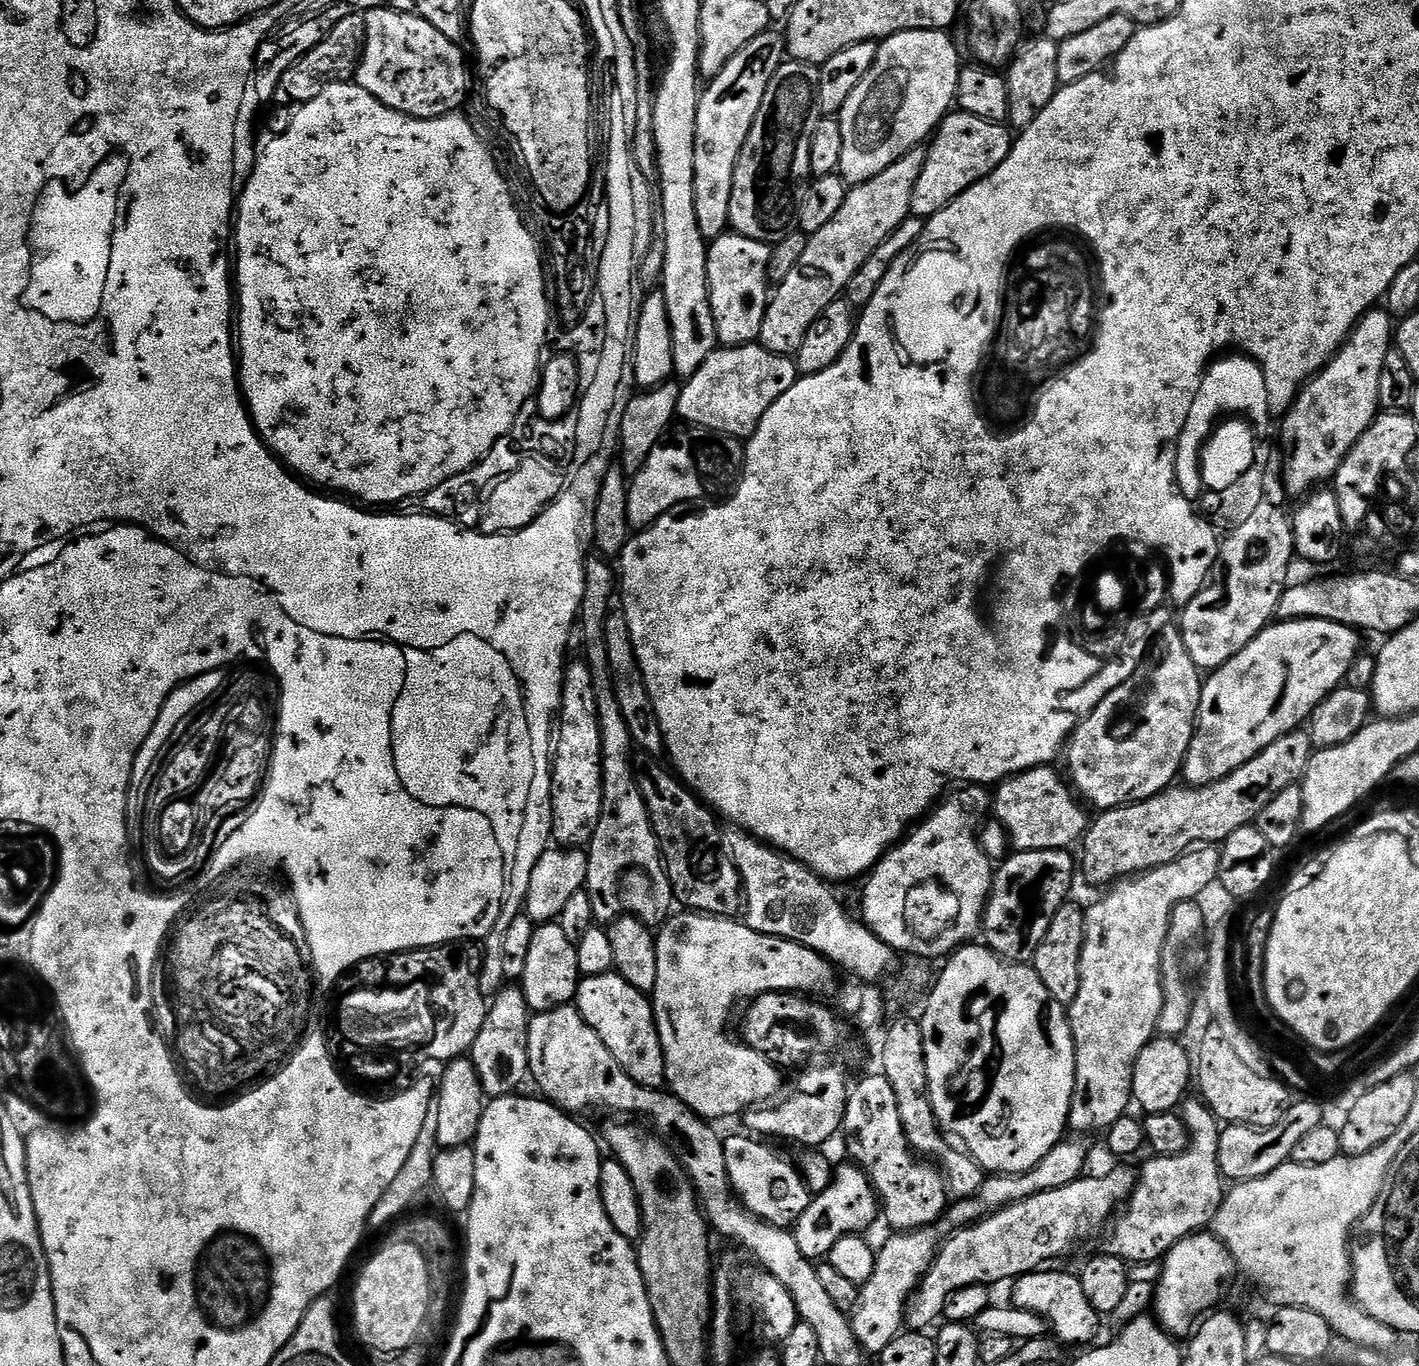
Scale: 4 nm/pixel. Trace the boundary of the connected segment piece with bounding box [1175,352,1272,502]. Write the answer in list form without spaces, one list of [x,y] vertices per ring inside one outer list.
[[[1241,353],[1226,354],[1213,361],[1205,371],[1193,405],[1186,416],[1179,442],[1176,444],[1175,472],[1179,489],[1187,500],[1199,501],[1204,492],[1201,482],[1201,454],[1204,445],[1215,431],[1217,422],[1227,416],[1244,417],[1253,426],[1257,435],[1263,436],[1270,428],[1272,413],[1269,410],[1269,395],[1266,391],[1265,374],[1252,357]]]

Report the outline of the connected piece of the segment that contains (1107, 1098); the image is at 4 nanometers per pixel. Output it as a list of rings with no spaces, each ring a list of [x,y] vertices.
[[[1197,846],[1187,852],[1184,852],[1174,862],[1166,862],[1162,866],[1152,868],[1149,872],[1139,873],[1131,879],[1125,878],[1117,880],[1115,884],[1107,889],[1108,892],[1104,896],[1101,904],[1096,904],[1091,909],[1085,911],[1086,918],[1086,934],[1082,942],[1082,962],[1080,963],[1080,985],[1078,986],[1078,998],[1074,998],[1074,1002],[1067,1005],[1068,1025],[1072,1028],[1072,1037],[1074,1038],[1074,1046],[1076,1047],[1076,1081],[1074,1082],[1074,1098],[1072,1099],[1072,1109],[1068,1115],[1068,1128],[1076,1132],[1100,1132],[1103,1133],[1114,1122],[1118,1122],[1118,1118],[1122,1118],[1129,1111],[1128,1104],[1133,1103],[1132,1099],[1132,1067],[1138,1058],[1138,1054],[1142,1054],[1142,1050],[1157,1035],[1156,1023],[1162,1014],[1162,1002],[1164,1001],[1164,987],[1162,986],[1162,974],[1160,967],[1162,966],[1162,954],[1164,953],[1164,943],[1168,937],[1168,927],[1172,921],[1172,912],[1178,907],[1181,900],[1196,900],[1207,890],[1211,884],[1217,883],[1220,874],[1220,849],[1216,846]]]

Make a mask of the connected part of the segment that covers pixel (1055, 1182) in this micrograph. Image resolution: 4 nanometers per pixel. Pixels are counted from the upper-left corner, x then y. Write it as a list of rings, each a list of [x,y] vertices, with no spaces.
[[[1061,1142],[1056,1144],[1054,1150],[1050,1150],[1050,1154],[1046,1154],[1046,1158],[1042,1158],[1042,1162],[1038,1162],[1038,1166],[1034,1166],[1028,1172],[1023,1172],[1021,1176],[1006,1176],[1003,1174],[989,1175],[985,1179],[982,1187],[980,1187],[978,1199],[957,1199],[947,1209],[946,1220],[949,1220],[953,1224],[951,1226],[953,1229],[959,1230],[967,1225],[975,1224],[981,1219],[982,1211],[980,1212],[980,1204],[982,1207],[988,1208],[984,1210],[1005,1208],[1007,1204],[1013,1204],[1031,1196],[1037,1196],[1039,1192],[1045,1192],[1051,1188],[1061,1188],[1070,1182],[1081,1179],[1082,1173],[1085,1171],[1085,1169],[1083,1170],[1084,1159],[1087,1158],[1088,1152],[1080,1144],[1068,1143]]]

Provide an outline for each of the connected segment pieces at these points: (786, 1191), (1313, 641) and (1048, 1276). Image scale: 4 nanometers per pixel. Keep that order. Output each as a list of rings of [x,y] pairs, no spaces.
[[[751,1135],[723,1137],[726,1174],[732,1183],[732,1191],[748,1212],[765,1220],[776,1228],[791,1229],[798,1217],[810,1206],[813,1193],[808,1191],[799,1167],[792,1164],[780,1152],[771,1148],[771,1143]]]
[[[1285,620],[1273,622],[1230,662],[1211,673],[1200,689],[1200,715],[1196,732],[1184,756],[1182,776],[1189,785],[1212,784],[1250,762],[1278,738],[1295,732],[1311,717],[1318,704],[1347,681],[1350,666],[1361,651],[1357,629],[1329,620]]]
[[[1037,1270],[1028,1272],[1021,1276],[1019,1280],[1011,1285],[1012,1300],[1011,1303],[1015,1307],[1022,1310],[1030,1310],[1034,1314],[1038,1314],[1043,1320],[1047,1320],[1051,1331],[1056,1332],[1056,1336],[1064,1344],[1088,1344],[1091,1345],[1096,1335],[1100,1332],[1101,1313],[1094,1310],[1094,1306],[1090,1306],[1090,1298],[1086,1298],[1086,1290],[1082,1290],[1082,1282],[1079,1275],[1068,1272],[1044,1272],[1048,1270]]]

